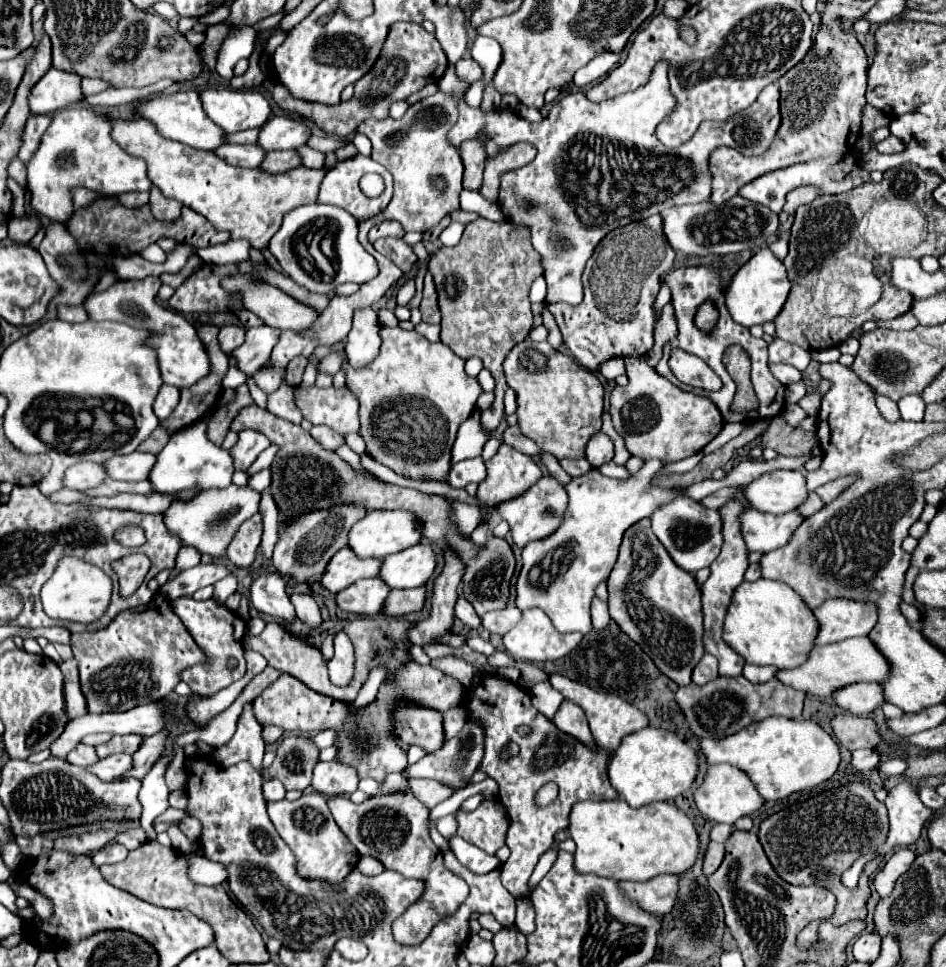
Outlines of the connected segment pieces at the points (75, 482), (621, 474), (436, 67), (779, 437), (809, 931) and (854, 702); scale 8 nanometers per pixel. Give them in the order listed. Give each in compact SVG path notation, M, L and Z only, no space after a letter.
M77 463L65 473L65 487L87 491L99 487L107 479L105 467L101 463Z
M609 461L609 463L601 465L601 467L597 467L597 471L599 471L601 475L605 475L605 477L611 477L611 479L621 479L621 481L631 477L631 473L629 473L625 467L619 467L619 465L615 465L613 461Z
M397 23L391 27L391 33L389 33L383 53L381 53L381 59L375 63L373 71L369 71L369 75L365 75L363 79L359 79L355 83L355 95L351 101L341 101L337 105L321 105L321 103L301 101L301 99L295 99L289 93L289 89L283 83L279 83L277 79L265 79L263 89L267 89L271 93L271 97L275 99L275 103L279 107L283 107L285 111L291 111L305 119L315 121L327 135L337 135L341 139L349 139L351 133L357 129L357 123L361 123L363 119L387 117L389 105L393 101L407 99L409 95L417 93L425 85L437 83L443 77L447 65L449 65L449 61L433 33L427 33L417 23Z
M777 415L771 419L769 429L763 433L763 447L771 447L787 457L797 457L817 447L817 435L815 431L799 431Z
M819 923L807 925L807 927L801 931L801 935L797 937L797 947L801 947L801 949L813 947L813 945L819 941L819 939L817 939L817 927L819 927Z
M855 683L853 687L843 687L837 691L833 699L841 709L853 715L867 715L885 703L885 693L879 683Z

